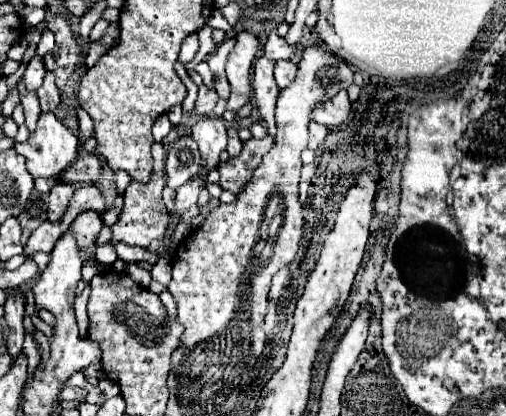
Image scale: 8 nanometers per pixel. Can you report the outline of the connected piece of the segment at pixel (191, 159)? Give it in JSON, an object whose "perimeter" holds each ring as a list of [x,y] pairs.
{"perimeter":[[[191,137],[177,139],[165,159],[165,173],[167,173],[167,185],[177,191],[181,185],[191,181],[199,173],[201,157],[195,141]]]}

